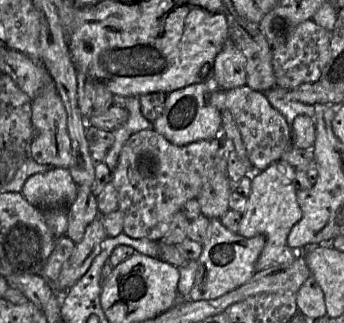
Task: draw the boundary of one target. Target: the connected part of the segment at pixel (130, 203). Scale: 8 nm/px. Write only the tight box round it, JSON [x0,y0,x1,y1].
[112,130,220,242]

